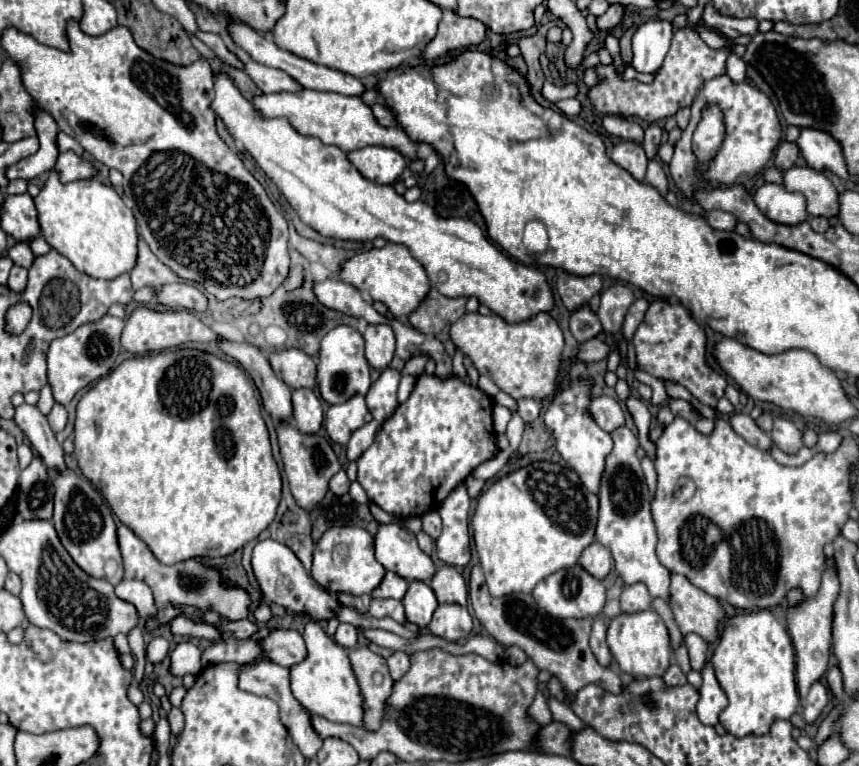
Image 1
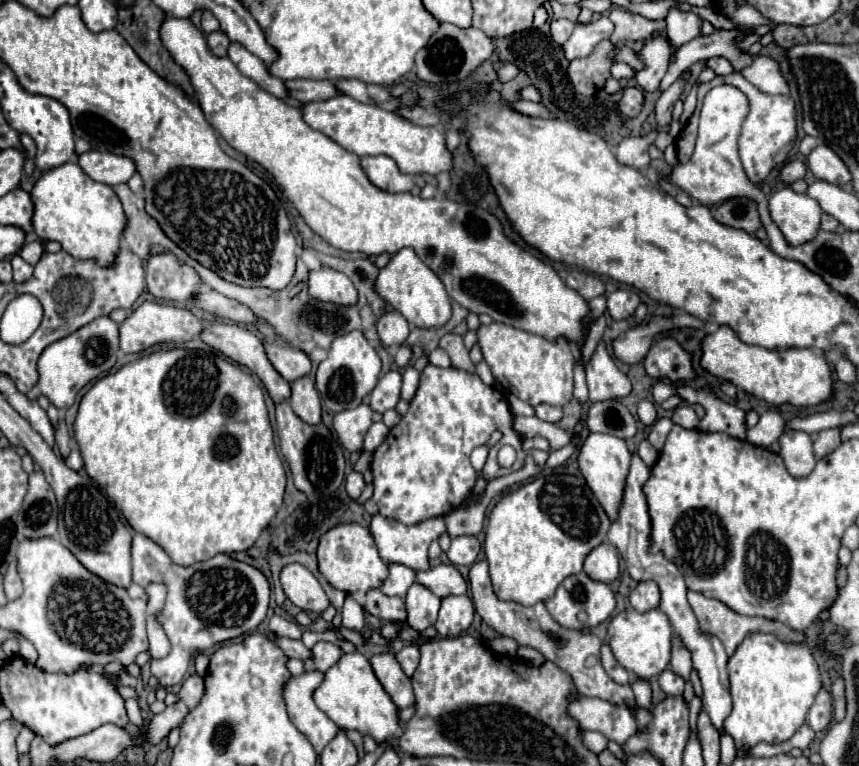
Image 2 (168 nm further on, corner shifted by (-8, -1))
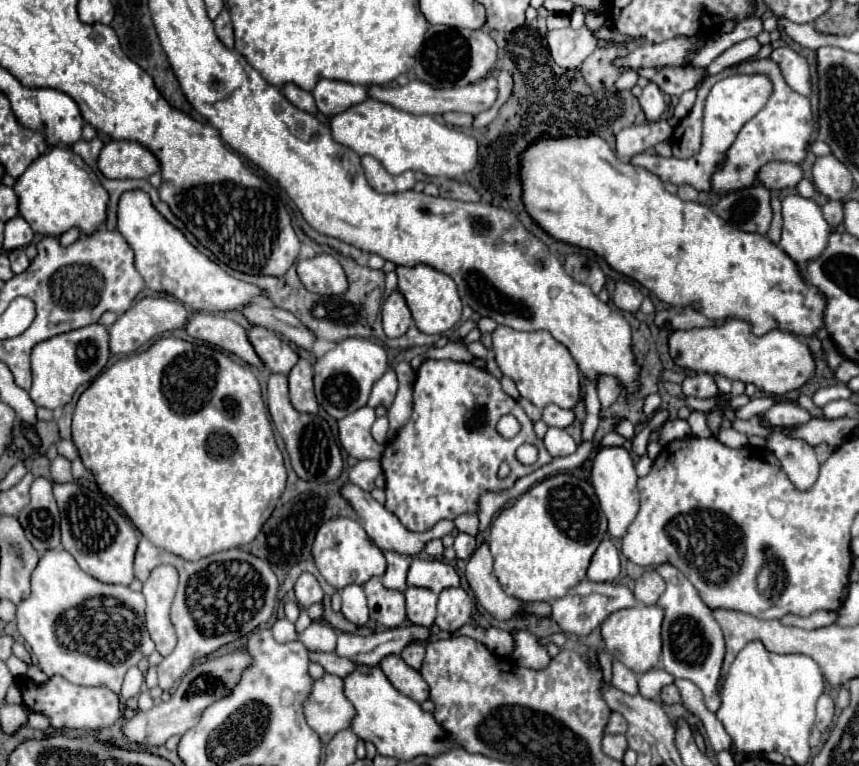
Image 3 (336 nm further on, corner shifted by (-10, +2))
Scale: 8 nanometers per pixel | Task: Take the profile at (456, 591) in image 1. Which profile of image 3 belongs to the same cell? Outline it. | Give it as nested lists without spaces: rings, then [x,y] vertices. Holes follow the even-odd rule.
[[[416,557],[408,571],[408,585],[426,587],[434,593],[440,593],[446,587],[460,587],[460,577],[456,569],[444,561],[424,561]]]

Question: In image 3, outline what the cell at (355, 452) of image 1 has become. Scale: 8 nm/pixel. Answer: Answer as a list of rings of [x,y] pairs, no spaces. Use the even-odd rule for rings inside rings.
[[[378,417],[372,425],[372,437],[376,443],[384,445],[386,443],[386,437],[388,437],[388,417]]]

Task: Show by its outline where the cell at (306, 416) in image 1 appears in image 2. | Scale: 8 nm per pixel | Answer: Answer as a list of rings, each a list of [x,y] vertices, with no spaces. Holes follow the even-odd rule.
[[[302,376],[290,384],[290,406],[296,416],[300,416],[308,424],[320,424],[322,408],[320,408],[320,396],[316,392],[314,380],[310,376]]]

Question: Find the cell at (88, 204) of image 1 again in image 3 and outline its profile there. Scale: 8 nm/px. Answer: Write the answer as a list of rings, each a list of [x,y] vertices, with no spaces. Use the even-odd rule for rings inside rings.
[[[52,147],[48,153],[40,155],[14,185],[16,195],[20,197],[18,209],[34,233],[60,237],[68,229],[76,227],[82,235],[94,235],[102,225],[106,225],[110,195],[100,185],[100,179],[88,169],[82,157],[74,155],[68,147]]]

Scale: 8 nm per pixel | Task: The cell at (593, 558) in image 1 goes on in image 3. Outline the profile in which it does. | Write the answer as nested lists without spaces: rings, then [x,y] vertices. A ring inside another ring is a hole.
[[[604,537],[590,561],[588,579],[590,581],[614,581],[618,575],[620,575],[618,549],[610,541],[610,537]]]

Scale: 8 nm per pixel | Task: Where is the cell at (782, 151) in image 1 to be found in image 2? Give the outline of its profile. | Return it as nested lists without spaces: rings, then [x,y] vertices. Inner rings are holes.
[[[792,160],[792,162],[786,162],[786,164],[782,166],[782,170],[780,170],[780,180],[782,180],[784,184],[792,184],[792,182],[796,182],[796,180],[802,180],[804,174],[806,174],[804,162]]]

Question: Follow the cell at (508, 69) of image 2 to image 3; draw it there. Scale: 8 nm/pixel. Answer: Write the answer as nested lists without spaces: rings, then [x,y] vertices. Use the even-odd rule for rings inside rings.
[[[486,77],[474,85],[466,85],[466,87],[450,87],[450,89],[432,89],[428,83],[422,83],[420,79],[412,79],[408,85],[404,87],[380,87],[380,85],[370,85],[368,87],[368,97],[388,103],[400,111],[408,111],[408,113],[416,113],[416,115],[436,115],[436,113],[448,113],[448,111],[462,111],[462,113],[470,113],[470,115],[478,115],[480,111],[490,109],[490,105],[496,101],[498,95],[498,81],[496,77]]]

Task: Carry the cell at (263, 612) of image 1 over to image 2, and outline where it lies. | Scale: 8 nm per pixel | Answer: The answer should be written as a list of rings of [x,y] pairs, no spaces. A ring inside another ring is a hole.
[[[274,614],[270,618],[270,624],[268,624],[270,632],[276,634],[278,638],[292,638],[292,640],[298,640],[302,638],[302,628],[296,624],[296,622],[290,622],[278,614]]]

